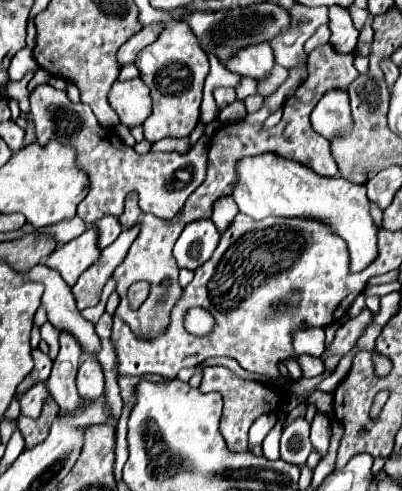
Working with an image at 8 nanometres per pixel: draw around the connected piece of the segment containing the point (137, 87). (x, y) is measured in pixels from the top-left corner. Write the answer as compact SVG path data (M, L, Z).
M136 77L130 81L116 81L108 93L108 103L118 113L120 123L138 127L152 111L152 99L148 87Z

